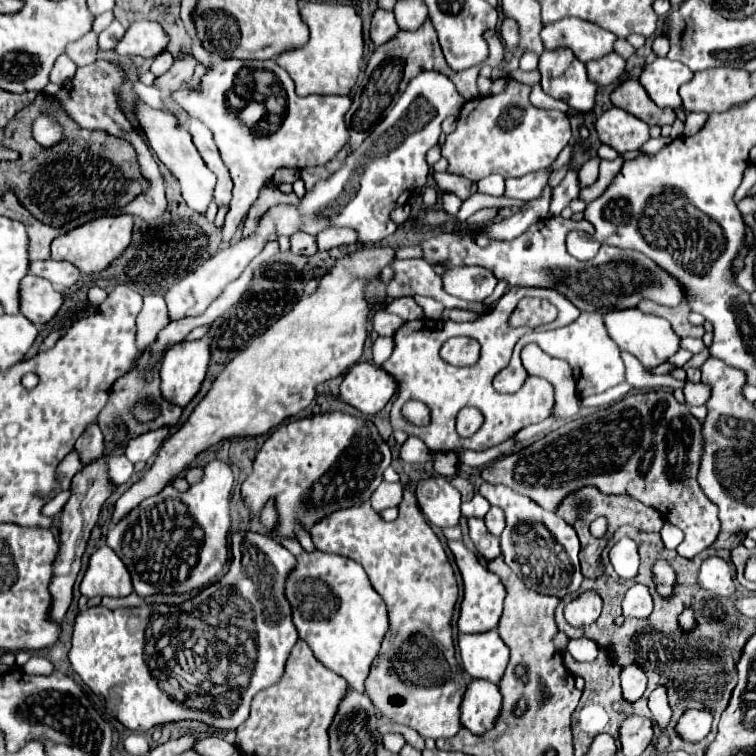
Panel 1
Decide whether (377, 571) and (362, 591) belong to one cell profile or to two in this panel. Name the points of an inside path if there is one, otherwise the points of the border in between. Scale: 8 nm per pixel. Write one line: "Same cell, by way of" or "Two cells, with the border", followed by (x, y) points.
Two cells, with the border (352, 559), (354, 562), (362, 565), (362, 568), (364, 568), (368, 575), (372, 588), (379, 594), (379, 597), (382, 597), (386, 606)

